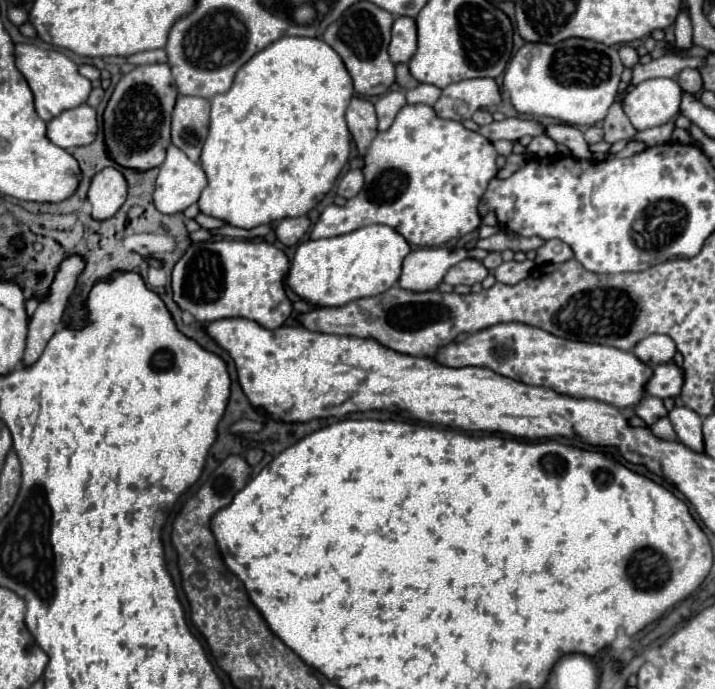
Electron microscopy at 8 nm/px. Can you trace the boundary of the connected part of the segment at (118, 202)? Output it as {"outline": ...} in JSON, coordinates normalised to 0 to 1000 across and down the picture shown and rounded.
{"outline":[[[147,244],[136,250],[127,261],[122,290],[127,296],[130,319],[152,319],[172,299],[178,287],[178,264],[161,244]]]}

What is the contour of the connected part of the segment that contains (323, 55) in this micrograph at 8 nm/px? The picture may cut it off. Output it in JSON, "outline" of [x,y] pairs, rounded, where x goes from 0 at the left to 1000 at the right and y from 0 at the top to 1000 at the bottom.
{"outline":[[[396,52],[387,61],[376,64],[371,73],[359,75],[329,110],[326,125],[320,134],[315,136],[303,136],[295,142],[295,177],[292,177],[292,194],[290,203],[284,209],[281,218],[281,244],[290,253],[290,270],[281,279],[278,287],[278,305],[290,313],[306,316],[312,322],[317,322],[320,328],[331,328],[331,331],[343,331],[351,334],[357,328],[365,325],[385,325],[396,316],[404,313],[427,313],[432,305],[438,305],[452,284],[466,273],[474,250],[480,247],[480,241],[488,232],[488,218],[491,218],[491,194],[485,189],[485,177],[483,177],[483,160],[488,154],[488,145],[494,139],[494,119],[491,110],[485,107],[474,78],[469,78],[469,73],[463,73],[463,67],[457,67],[457,61],[446,58],[446,55],[415,55],[415,52]]]}

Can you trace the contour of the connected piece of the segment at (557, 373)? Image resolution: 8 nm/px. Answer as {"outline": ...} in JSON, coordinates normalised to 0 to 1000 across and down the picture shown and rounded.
{"outline":[[[729,467],[695,470],[653,488],[650,496],[628,496],[611,508],[608,525],[628,534],[684,534],[698,546],[731,557],[771,563],[801,578],[829,578],[866,595],[880,595],[894,586],[899,578],[899,560],[913,543],[910,531],[888,520],[885,511],[779,491],[757,476],[745,476]]]}

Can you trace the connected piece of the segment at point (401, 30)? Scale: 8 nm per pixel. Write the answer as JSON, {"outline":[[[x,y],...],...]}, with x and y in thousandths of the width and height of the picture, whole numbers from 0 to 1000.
{"outline":[[[558,23],[550,32],[550,52],[544,64],[544,84],[547,90],[569,93],[583,73],[583,46],[580,29],[569,23]]]}

